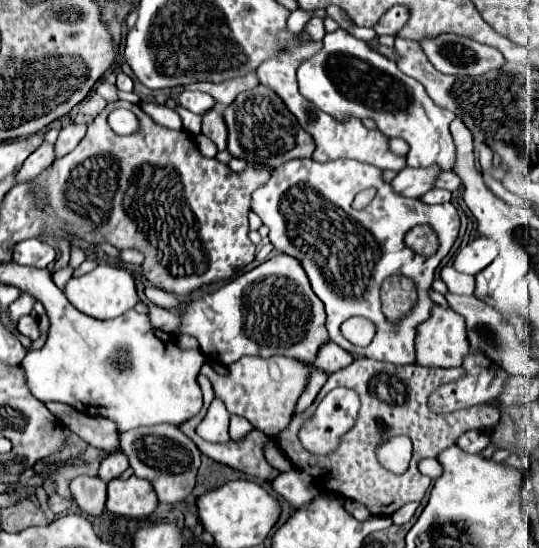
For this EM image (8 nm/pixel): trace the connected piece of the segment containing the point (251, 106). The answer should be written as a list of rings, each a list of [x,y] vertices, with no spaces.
[[[258,84],[256,88],[238,94],[234,104],[224,108],[222,116],[228,128],[230,154],[248,160],[248,164],[262,164],[272,170],[292,158],[310,158],[314,152],[312,136],[302,130],[282,98],[278,98],[278,94],[274,94],[268,86]]]

